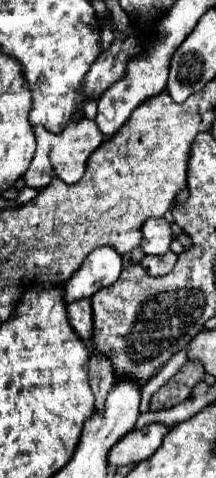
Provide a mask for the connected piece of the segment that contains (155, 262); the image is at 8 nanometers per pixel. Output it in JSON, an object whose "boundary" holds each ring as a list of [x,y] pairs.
{"boundary":[[[166,251],[164,255],[144,255],[140,267],[150,275],[166,275],[172,271],[176,259],[178,257],[172,251]]]}

